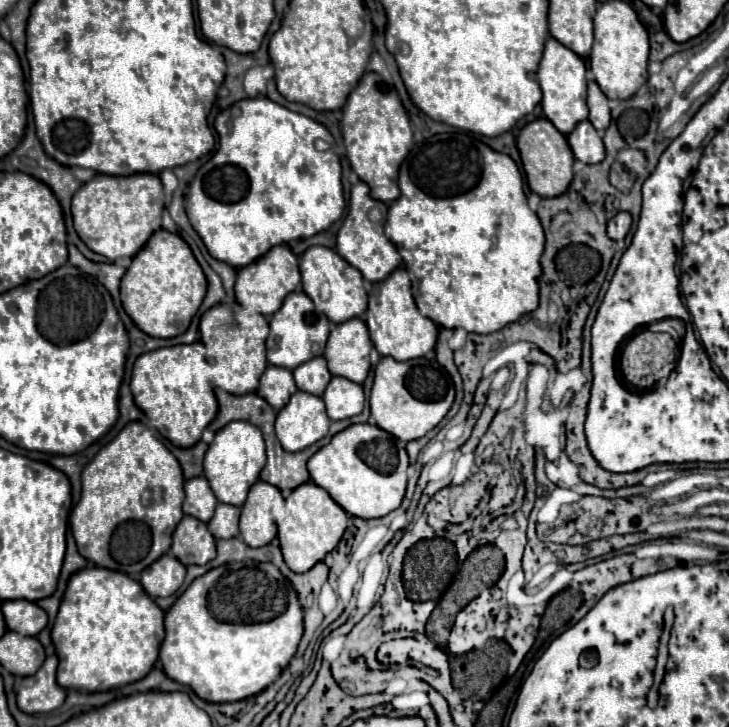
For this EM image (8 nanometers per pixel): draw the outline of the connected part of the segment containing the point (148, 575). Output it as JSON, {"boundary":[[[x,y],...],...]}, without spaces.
{"boundary":[[[164,554],[160,560],[142,570],[140,584],[146,588],[150,598],[166,598],[184,584],[184,576],[184,564],[170,554]]]}

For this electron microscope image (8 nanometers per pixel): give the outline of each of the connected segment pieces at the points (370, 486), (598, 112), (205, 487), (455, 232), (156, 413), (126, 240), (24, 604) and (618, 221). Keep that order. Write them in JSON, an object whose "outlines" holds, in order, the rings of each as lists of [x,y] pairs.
{"outlines":[[[[354,424],[338,432],[324,448],[308,460],[308,472],[316,486],[324,488],[332,500],[348,514],[370,520],[386,516],[402,504],[406,494],[408,454],[406,446],[394,438],[394,466],[392,466],[392,436],[372,424]]],[[[588,82],[588,108],[590,116],[588,120],[598,128],[600,132],[610,126],[610,108],[608,108],[608,98],[600,90],[596,82]]],[[[198,476],[194,480],[188,480],[186,486],[186,498],[184,498],[184,514],[194,516],[202,522],[208,522],[214,516],[214,508],[218,504],[208,480],[204,476]]],[[[464,132],[438,134],[438,136],[432,136],[430,140],[426,140],[422,144],[416,144],[412,148],[412,152],[406,156],[404,164],[400,166],[398,188],[400,188],[400,198],[394,200],[394,204],[388,208],[384,232],[390,238],[390,242],[396,246],[396,250],[400,252],[402,260],[404,260],[404,268],[412,274],[412,278],[416,282],[416,306],[418,306],[420,314],[436,322],[438,334],[442,328],[464,328],[466,332],[490,334],[490,332],[504,328],[510,322],[520,320],[522,316],[532,314],[538,308],[538,278],[542,276],[540,256],[544,250],[544,230],[542,230],[538,216],[528,208],[520,170],[510,156],[488,148],[486,144],[482,144],[480,140],[476,140]]],[[[199,323],[199,336],[194,344],[180,344],[180,346],[170,346],[170,348],[158,348],[158,350],[154,350],[154,352],[148,352],[148,354],[142,354],[136,362],[134,362],[134,370],[132,370],[132,382],[130,382],[130,390],[132,390],[132,394],[134,394],[134,402],[136,402],[136,406],[148,416],[148,426],[152,428],[152,430],[156,430],[162,438],[166,438],[166,440],[170,440],[174,446],[178,446],[178,448],[190,448],[190,446],[194,446],[200,438],[202,438],[202,432],[204,430],[209,429],[208,424],[214,420],[214,416],[216,416],[216,412],[218,412],[218,402],[216,402],[216,396],[214,396],[213,391],[216,390],[212,384],[210,386],[210,369],[208,371],[208,362],[206,362],[207,358],[212,362],[212,356],[208,354],[208,350],[206,353],[206,348],[204,348],[204,342],[202,342],[202,338],[200,338],[200,323]]],[[[96,174],[84,182],[72,196],[74,228],[82,242],[96,254],[116,260],[122,256],[136,256],[146,240],[160,230],[160,216],[164,210],[164,190],[156,174],[106,176]]],[[[6,600],[2,602],[2,614],[6,628],[20,636],[36,636],[48,622],[46,612],[28,600]]],[[[618,212],[618,214],[608,222],[606,234],[608,234],[612,240],[622,240],[622,238],[628,234],[630,224],[632,224],[630,214],[628,214],[628,212]]]]}

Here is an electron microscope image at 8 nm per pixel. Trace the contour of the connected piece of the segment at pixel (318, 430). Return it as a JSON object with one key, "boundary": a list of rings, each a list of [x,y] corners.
{"boundary":[[[298,390],[277,413],[276,436],[286,452],[300,452],[328,434],[330,418],[320,396]]]}

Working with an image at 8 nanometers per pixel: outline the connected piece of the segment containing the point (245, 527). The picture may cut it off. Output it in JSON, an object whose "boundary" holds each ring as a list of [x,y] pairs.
{"boundary":[[[260,480],[250,488],[248,500],[242,506],[240,536],[252,548],[266,546],[276,536],[276,522],[272,518],[274,498],[280,498],[280,490]]]}

